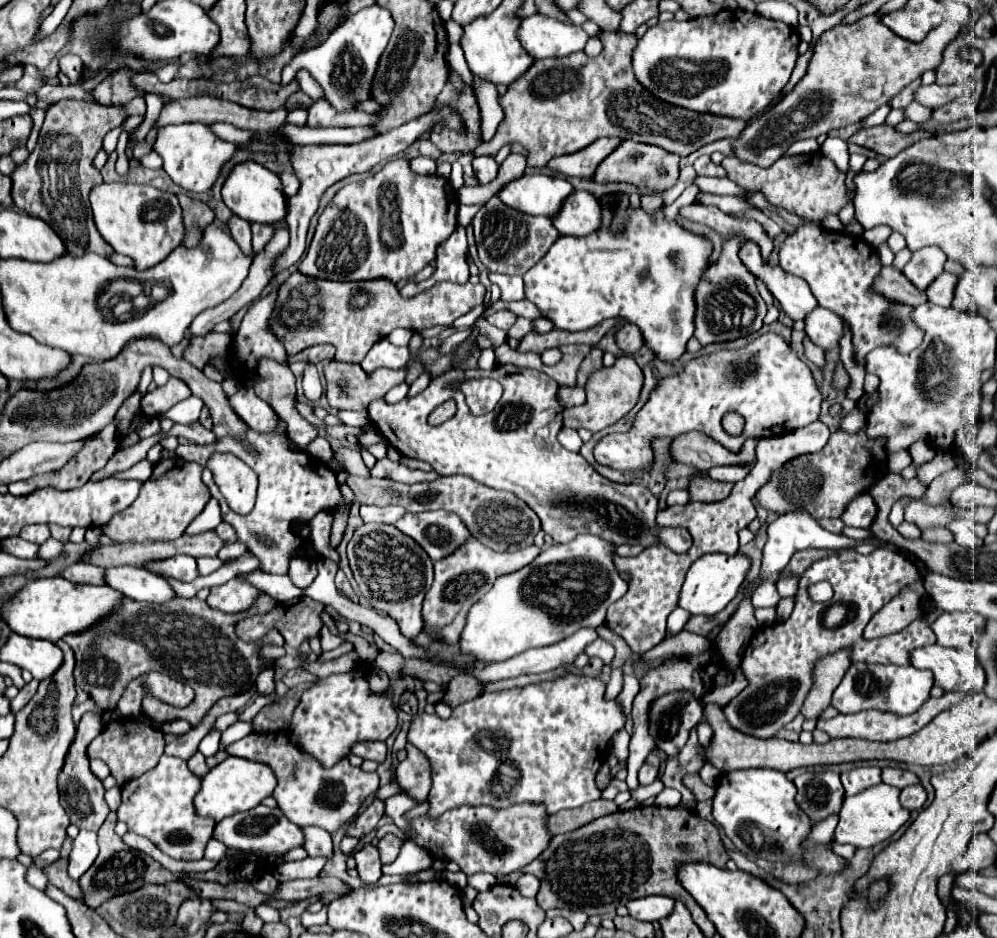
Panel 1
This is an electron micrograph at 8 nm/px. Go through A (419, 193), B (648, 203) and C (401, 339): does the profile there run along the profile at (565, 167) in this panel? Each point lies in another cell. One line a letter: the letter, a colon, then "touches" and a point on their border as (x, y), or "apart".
A: apart
B: apart
C: apart

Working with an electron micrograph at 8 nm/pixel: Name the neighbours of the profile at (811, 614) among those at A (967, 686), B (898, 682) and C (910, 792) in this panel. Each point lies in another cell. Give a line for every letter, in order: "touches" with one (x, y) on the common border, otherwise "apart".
A: touches (918, 648)
B: touches (880, 663)
C: apart

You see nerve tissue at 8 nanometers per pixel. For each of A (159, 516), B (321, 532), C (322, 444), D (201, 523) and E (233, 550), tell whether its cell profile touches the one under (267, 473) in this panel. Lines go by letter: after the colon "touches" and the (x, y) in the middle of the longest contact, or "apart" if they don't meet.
A: touches (201, 473)
B: touches (331, 526)
C: touches (315, 457)
D: touches (219, 507)
E: touches (243, 542)

